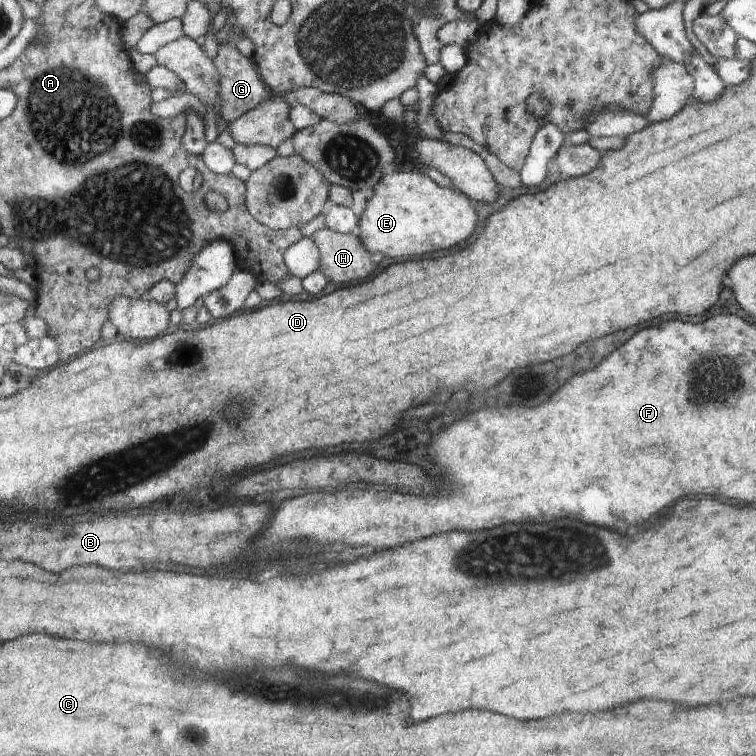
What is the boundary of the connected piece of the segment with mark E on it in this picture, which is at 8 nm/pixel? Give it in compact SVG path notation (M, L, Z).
M388 170L365 206L361 240L369 252L381 252L389 258L423 256L463 244L475 232L477 220L475 208L459 190L443 188L427 174Z

